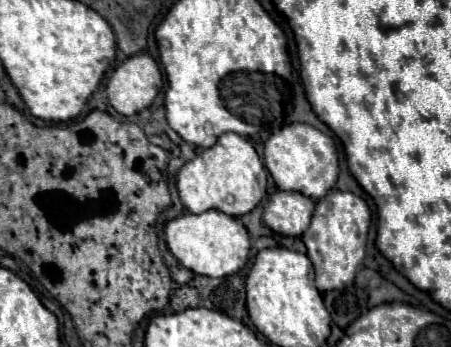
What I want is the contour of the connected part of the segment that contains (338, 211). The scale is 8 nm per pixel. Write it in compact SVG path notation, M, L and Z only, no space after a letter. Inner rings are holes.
M332 189L324 199L316 203L316 211L312 215L310 227L302 235L308 259L312 261L316 269L316 287L324 291L340 289L346 283L350 283L366 255L366 235L370 227L370 211L362 197L350 193Z

